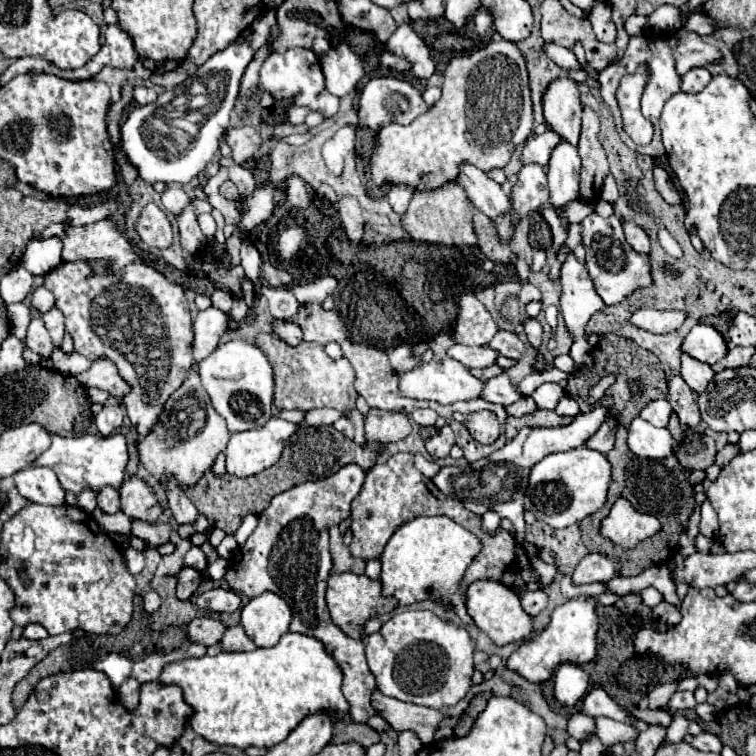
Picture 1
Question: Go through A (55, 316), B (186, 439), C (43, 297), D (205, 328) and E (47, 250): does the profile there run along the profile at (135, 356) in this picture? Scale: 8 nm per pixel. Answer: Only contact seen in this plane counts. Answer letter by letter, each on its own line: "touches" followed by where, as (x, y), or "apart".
A: touches (63, 317)
B: touches (165, 404)
C: touches (51, 293)
D: touches (192, 342)
E: touches (51, 270)

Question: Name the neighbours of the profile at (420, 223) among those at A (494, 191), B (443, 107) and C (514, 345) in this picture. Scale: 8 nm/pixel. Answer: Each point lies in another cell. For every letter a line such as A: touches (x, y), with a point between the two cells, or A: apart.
A: touches (466, 192)
B: touches (434, 189)
C: apart

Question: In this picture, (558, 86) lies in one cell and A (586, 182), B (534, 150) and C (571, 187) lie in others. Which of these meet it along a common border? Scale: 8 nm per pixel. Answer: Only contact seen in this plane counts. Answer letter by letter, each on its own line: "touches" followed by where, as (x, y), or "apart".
A: touches (580, 125)
B: touches (556, 133)
C: touches (569, 143)

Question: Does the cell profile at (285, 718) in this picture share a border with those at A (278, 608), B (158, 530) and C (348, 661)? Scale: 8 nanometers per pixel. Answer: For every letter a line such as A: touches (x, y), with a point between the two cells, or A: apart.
A: touches (275, 644)
B: apart
C: touches (333, 659)

